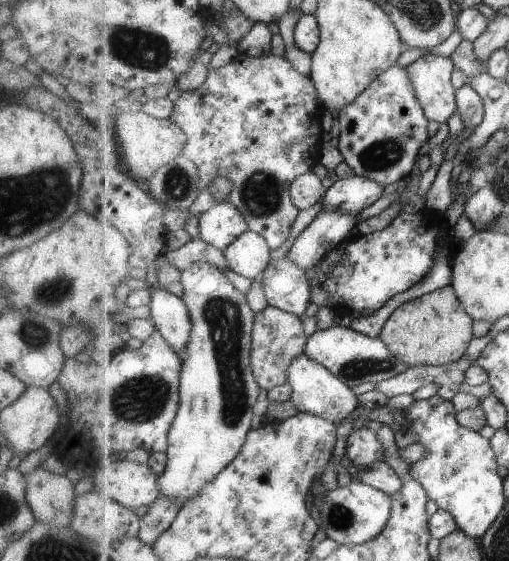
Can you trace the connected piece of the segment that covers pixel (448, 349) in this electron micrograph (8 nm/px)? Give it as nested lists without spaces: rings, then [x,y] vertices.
[[[452,284],[406,302],[394,311],[381,338],[396,357],[409,366],[441,366],[463,358],[473,336],[475,319],[468,315]]]

